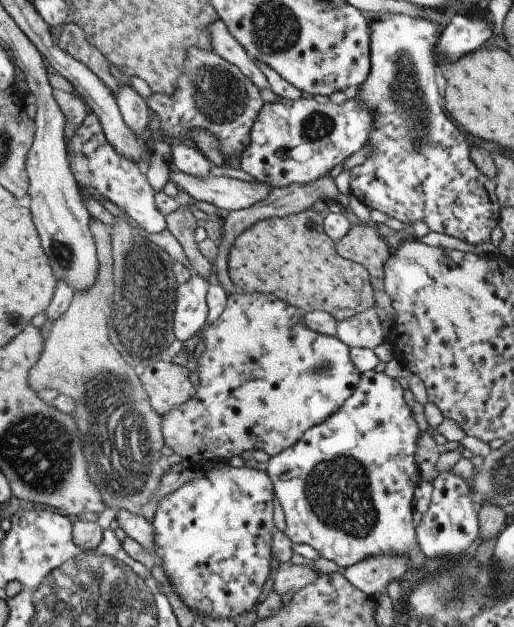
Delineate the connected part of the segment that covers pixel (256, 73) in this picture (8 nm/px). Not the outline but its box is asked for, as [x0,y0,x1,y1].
[208,20,270,89]

